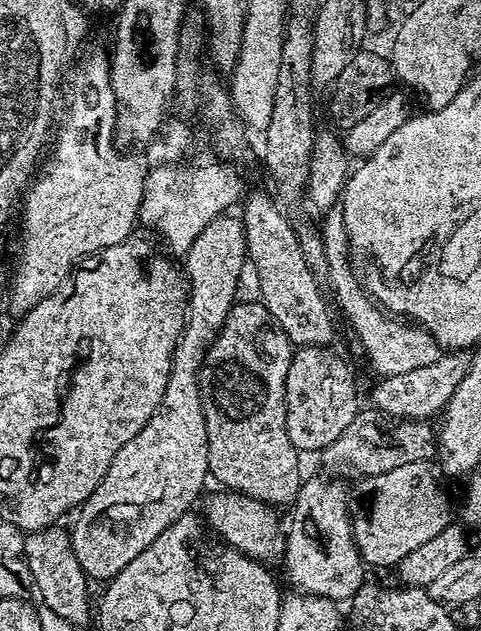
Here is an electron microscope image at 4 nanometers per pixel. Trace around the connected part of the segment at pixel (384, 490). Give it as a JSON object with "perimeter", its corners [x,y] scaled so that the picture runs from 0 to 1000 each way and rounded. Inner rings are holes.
{"perimeter":[[[888,732],[827,737],[811,750],[767,753],[751,764],[757,805],[738,818],[736,846],[759,894],[821,900],[857,870],[931,835],[931,784],[906,761],[909,748],[890,739]]]}

